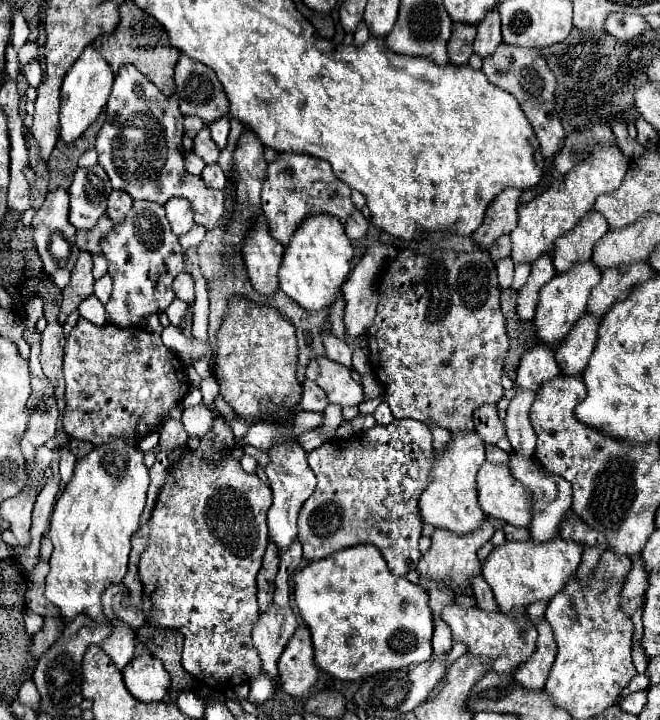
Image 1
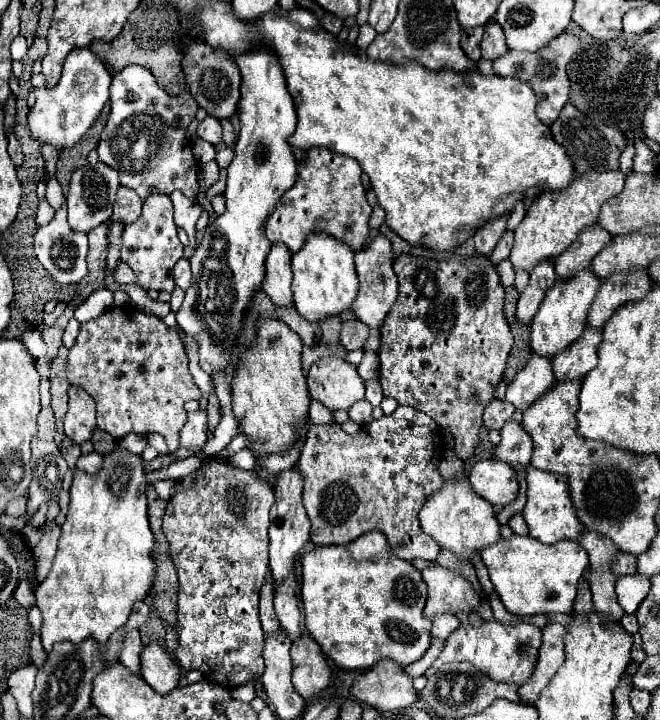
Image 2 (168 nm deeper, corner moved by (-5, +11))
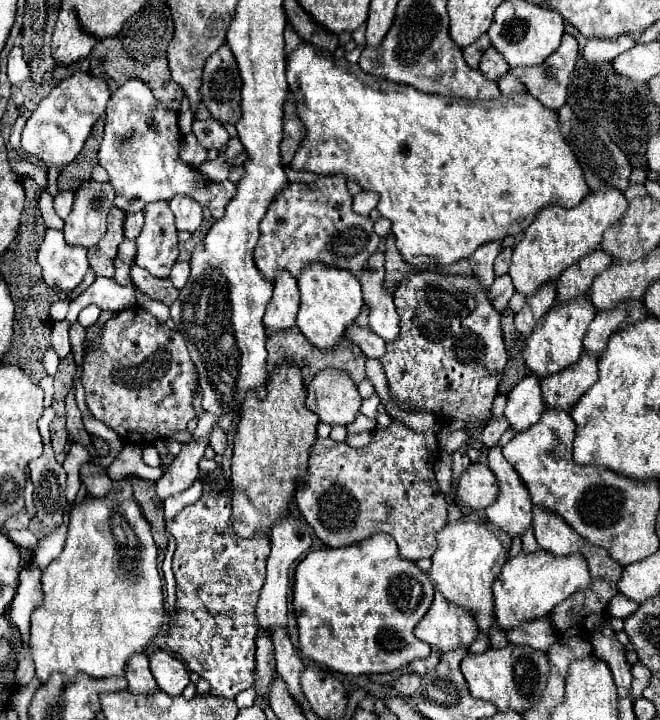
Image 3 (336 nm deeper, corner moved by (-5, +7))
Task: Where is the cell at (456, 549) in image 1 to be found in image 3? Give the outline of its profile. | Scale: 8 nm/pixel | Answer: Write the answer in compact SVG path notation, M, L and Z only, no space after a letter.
M436 588L434 602L426 616L418 622L414 634L442 654L460 644L468 646L478 636L478 630L472 610L460 608L458 604L448 604Z

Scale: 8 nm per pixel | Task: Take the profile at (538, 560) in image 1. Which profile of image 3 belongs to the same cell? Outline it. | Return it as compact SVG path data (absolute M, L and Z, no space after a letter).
M544 550L532 554L520 552L502 566L500 576L492 584L496 622L502 630L508 630L526 620L544 618L552 612L554 606L570 598L574 592L584 590L588 584L590 584L588 566L578 552L572 556L552 556L550 552Z

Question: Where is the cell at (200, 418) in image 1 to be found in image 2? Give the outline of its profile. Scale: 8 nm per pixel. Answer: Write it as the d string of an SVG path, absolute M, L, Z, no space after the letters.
M198 410L188 414L188 422L180 430L180 446L186 446L194 454L204 448L208 440L208 428L206 428L206 410Z

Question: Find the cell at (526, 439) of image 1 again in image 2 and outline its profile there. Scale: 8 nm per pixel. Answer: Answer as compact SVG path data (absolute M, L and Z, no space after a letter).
M510 420L508 424L504 424L500 436L502 440L494 450L494 458L510 464L514 470L526 470L526 466L530 464L532 440L524 432L524 428L520 428L520 422Z

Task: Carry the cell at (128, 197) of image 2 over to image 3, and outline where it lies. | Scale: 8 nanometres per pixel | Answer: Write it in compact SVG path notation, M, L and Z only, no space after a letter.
M130 212L130 214L126 214L126 220L124 220L124 236L130 238L130 240L134 240L140 234L142 224L144 224L142 212Z

